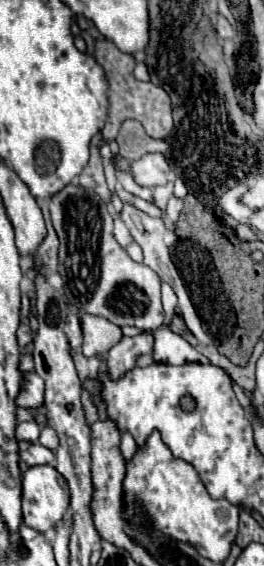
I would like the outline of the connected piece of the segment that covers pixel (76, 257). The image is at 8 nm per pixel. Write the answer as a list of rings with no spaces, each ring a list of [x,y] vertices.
[[[67,184],[63,190],[53,194],[49,198],[49,210],[51,220],[55,226],[55,232],[59,236],[59,274],[63,278],[65,298],[77,306],[79,310],[85,310],[87,314],[107,318],[109,322],[117,326],[137,326],[155,330],[163,324],[163,306],[161,306],[161,294],[159,276],[145,264],[133,262],[127,252],[117,244],[113,238],[113,218],[105,206],[105,202],[93,192],[77,184]]]

